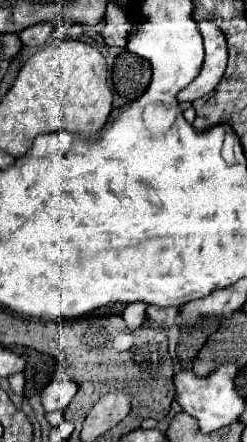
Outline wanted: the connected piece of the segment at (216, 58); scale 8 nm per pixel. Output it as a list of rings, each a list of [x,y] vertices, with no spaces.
[[[201,21],[199,31],[203,37],[203,47],[205,47],[205,61],[201,67],[201,73],[185,87],[179,91],[177,101],[195,101],[209,91],[215,89],[215,85],[221,81],[225,67],[227,67],[227,41],[223,31],[211,23],[211,21]]]

